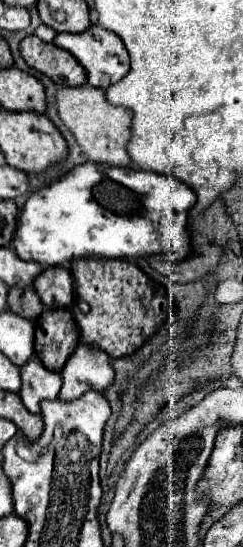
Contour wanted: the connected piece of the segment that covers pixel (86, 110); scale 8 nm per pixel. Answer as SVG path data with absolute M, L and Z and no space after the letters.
M83 84L77 88L59 88L57 108L59 108L59 118L73 132L77 144L81 146L89 162L119 166L119 168L131 166L127 144L131 140L133 114L129 110L109 104L105 100L105 92L101 92L99 88L89 88L89 84Z

